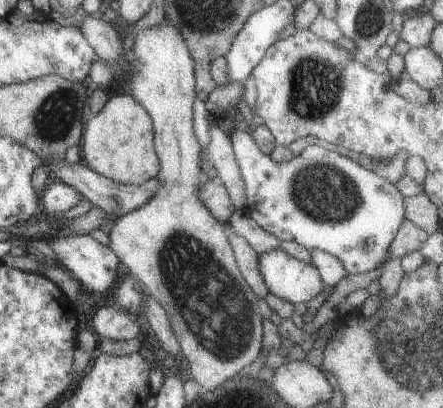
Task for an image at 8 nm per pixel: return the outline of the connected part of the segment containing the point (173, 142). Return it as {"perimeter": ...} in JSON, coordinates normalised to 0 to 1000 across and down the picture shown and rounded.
{"perimeter":[[[368,42],[357,59],[343,61],[336,71],[314,71],[307,64],[298,69],[298,78],[305,83],[305,93],[300,88],[302,115],[293,127],[298,137],[296,159],[300,159],[300,164],[296,164],[296,184],[289,186],[289,203],[284,206],[287,228],[300,235],[300,243],[305,243],[309,252],[318,252],[323,267],[327,267],[327,272],[336,277],[336,287],[341,287],[350,331],[348,365],[363,400],[363,419],[354,424],[352,434],[352,439],[359,439],[359,463],[354,463],[354,478],[345,478],[343,488],[336,488],[327,502],[318,502],[314,512],[305,512],[305,517],[282,529],[262,534],[260,542],[239,559],[239,569],[246,578],[242,603],[264,625],[269,642],[282,647],[282,654],[291,659],[289,672],[309,691],[316,691],[325,713],[332,713],[336,723],[345,723],[345,728],[354,733],[354,743],[363,743],[363,752],[372,757],[386,806],[391,806],[391,821],[395,821],[400,836],[404,836],[404,860],[411,865],[422,892],[422,924],[440,929],[451,944],[451,951],[481,958],[481,953],[490,953],[490,949],[508,939],[508,934],[517,934],[517,929],[526,929],[530,919],[555,909],[580,875],[585,875],[594,841],[594,787],[589,767],[585,765],[585,738],[576,718],[562,706],[562,699],[551,691],[549,674],[537,659],[530,625],[512,586],[508,561],[503,561],[503,549],[490,542],[490,537],[483,537],[481,527],[458,507],[458,498],[454,498],[454,488],[449,488],[449,458],[465,436],[458,419],[463,390],[454,375],[454,355],[440,333],[440,316],[436,316],[436,252],[440,252],[440,245],[447,240],[440,228],[438,152],[431,142],[431,130],[427,130],[427,115],[422,115],[422,105],[418,105],[413,86],[400,76],[400,66],[391,66],[372,42]]]}

